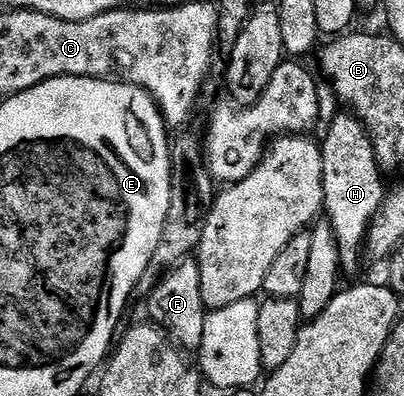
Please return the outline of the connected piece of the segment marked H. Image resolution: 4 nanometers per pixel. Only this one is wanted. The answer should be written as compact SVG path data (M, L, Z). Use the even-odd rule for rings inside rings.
M344 113L334 116L325 139L320 139L319 145L323 156L323 210L332 224L335 240L339 240L342 271L349 275L361 266L361 254L363 258L369 226L381 211L381 205L385 203L387 185L381 179L383 171L377 162L367 128L358 120L356 114Z

